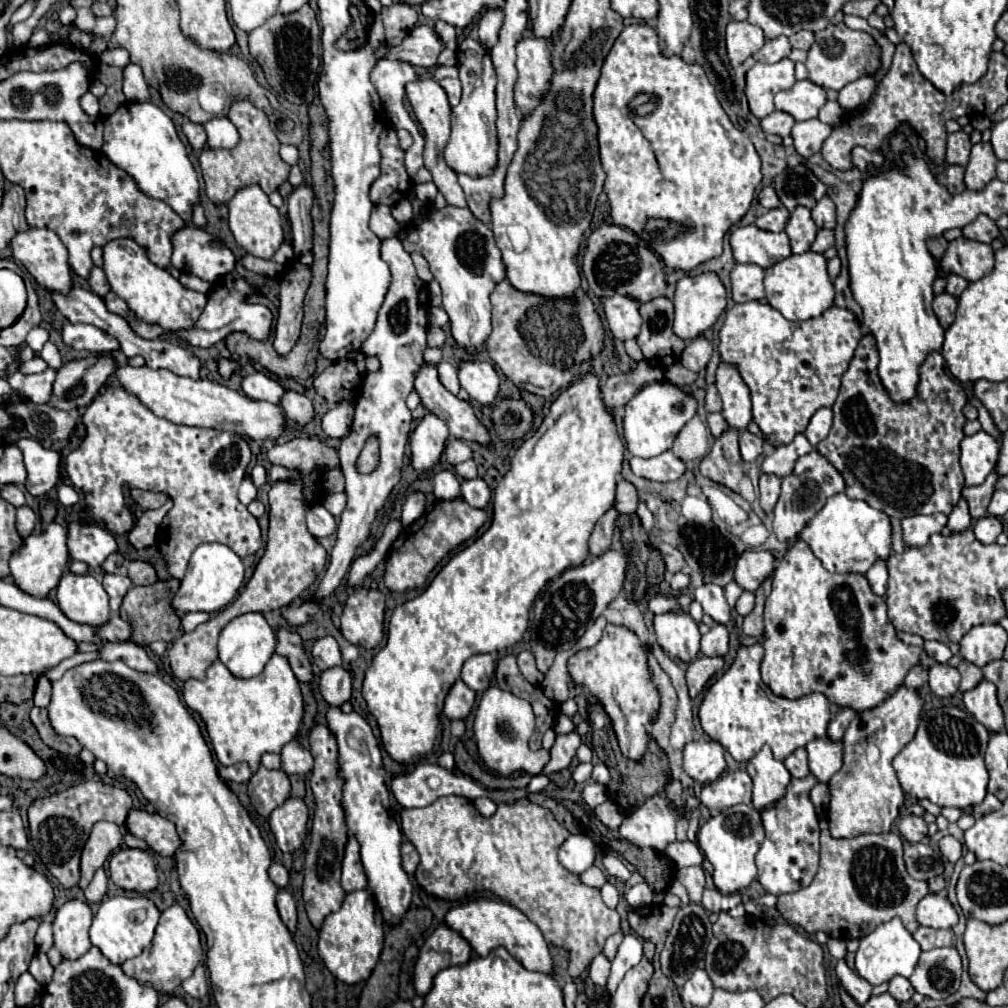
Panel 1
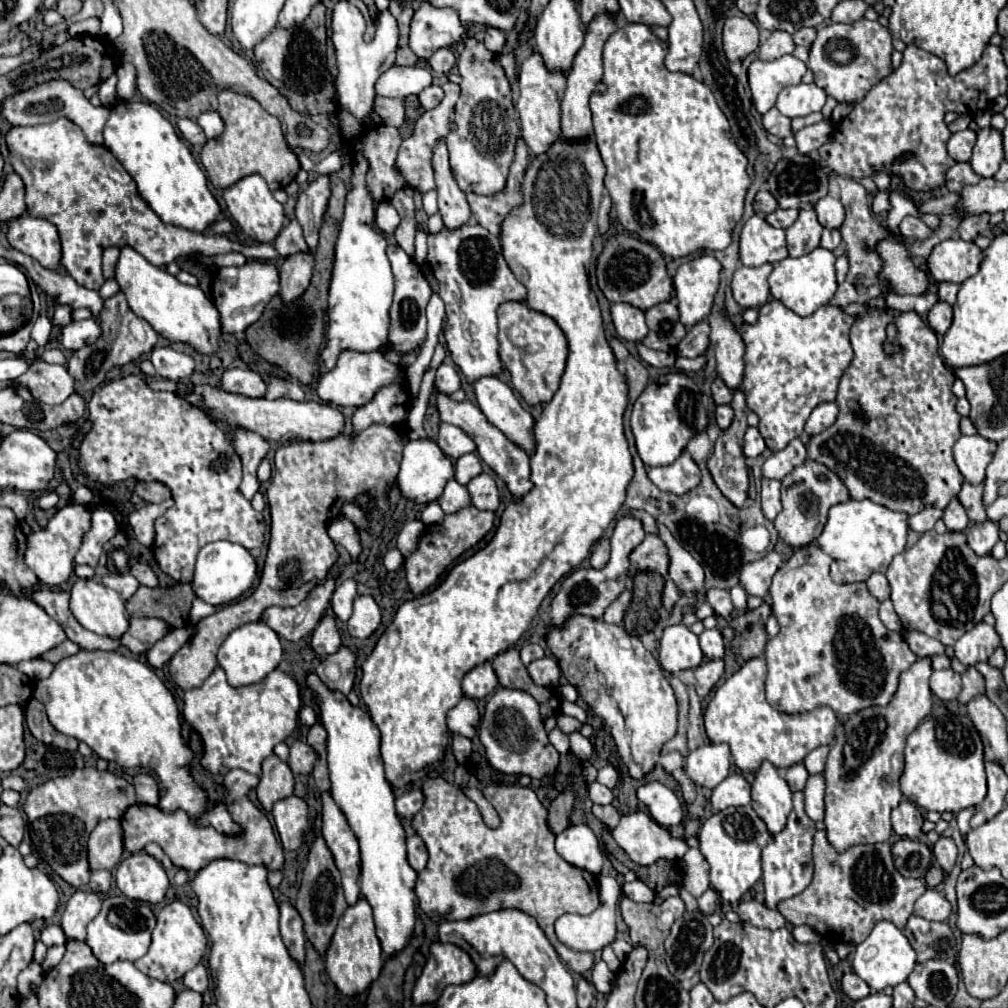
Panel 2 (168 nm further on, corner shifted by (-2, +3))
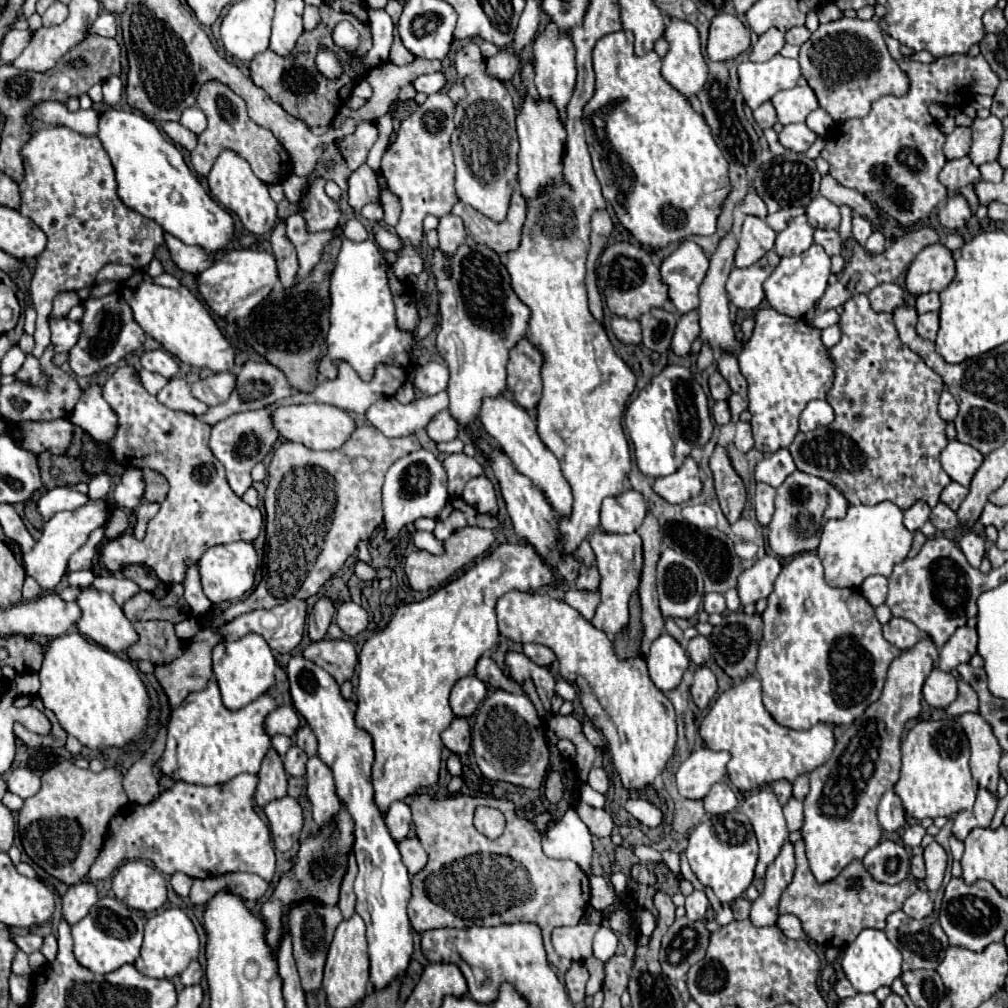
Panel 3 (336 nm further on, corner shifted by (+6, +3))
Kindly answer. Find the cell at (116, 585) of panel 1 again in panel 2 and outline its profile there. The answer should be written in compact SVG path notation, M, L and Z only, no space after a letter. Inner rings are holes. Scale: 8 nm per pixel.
M109 573L103 577L103 585L115 589L123 601L127 601L139 587L139 581L129 573Z

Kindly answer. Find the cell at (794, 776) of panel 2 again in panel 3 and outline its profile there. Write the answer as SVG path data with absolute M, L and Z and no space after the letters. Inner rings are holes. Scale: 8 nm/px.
M775 781L771 785L771 789L775 791L775 795L777 795L777 799L779 799L781 805L785 805L791 799L791 783L789 781Z

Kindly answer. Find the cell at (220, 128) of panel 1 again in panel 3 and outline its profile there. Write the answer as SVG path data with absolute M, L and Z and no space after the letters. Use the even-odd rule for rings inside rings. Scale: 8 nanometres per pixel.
M189 107L189 109L185 109L183 115L181 115L181 121L179 121L179 123L183 123L189 131L193 131L193 133L197 133L197 135L207 127L207 119L205 119L203 111L197 109L197 107Z

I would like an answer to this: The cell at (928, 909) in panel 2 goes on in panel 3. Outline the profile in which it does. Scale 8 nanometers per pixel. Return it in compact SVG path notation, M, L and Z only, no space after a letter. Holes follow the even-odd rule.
M923 889L915 891L903 905L903 911L913 917L913 919L923 919L923 917L929 917L933 913L933 901L931 901L931 895Z

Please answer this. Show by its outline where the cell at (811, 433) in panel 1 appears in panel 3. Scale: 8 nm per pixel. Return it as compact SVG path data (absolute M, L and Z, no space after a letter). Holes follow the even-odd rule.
M811 401L807 403L807 407L803 409L801 417L799 417L799 429L801 431L813 431L817 427L829 425L835 419L833 415L833 407L827 401Z

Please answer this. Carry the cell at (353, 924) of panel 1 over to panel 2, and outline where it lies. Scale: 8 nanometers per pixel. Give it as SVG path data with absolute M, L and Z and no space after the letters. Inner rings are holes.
M359 897L357 903L349 905L345 913L341 915L335 935L325 951L325 965L327 965L327 973L331 981L337 985L337 989L343 995L361 993L371 985L371 981L379 977L379 971L383 965L383 951L375 933L373 911L365 897Z

